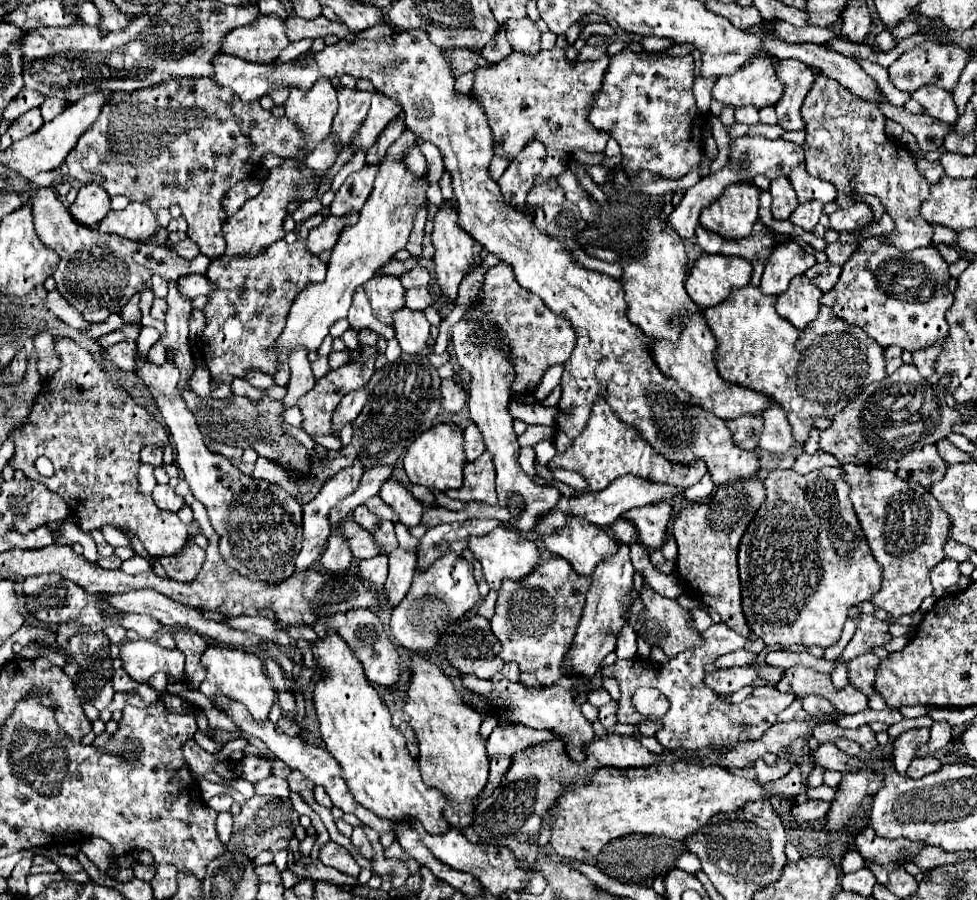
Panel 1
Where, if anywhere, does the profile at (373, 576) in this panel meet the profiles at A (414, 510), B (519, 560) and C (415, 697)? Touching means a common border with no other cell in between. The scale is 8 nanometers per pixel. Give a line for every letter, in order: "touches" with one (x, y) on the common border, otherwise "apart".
A: apart
B: apart
C: apart

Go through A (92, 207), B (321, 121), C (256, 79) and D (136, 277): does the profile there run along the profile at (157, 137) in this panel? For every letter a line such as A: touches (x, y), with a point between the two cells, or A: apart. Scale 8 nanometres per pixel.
A: touches (97, 184)
B: touches (298, 132)
C: touches (235, 92)
D: touches (205, 255)

